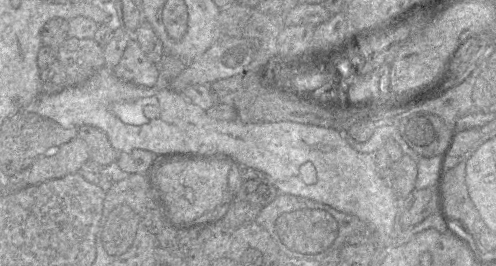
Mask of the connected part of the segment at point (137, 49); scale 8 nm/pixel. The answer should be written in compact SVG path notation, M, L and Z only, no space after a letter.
M133 34L119 63L112 71L117 78L135 85L145 87L160 85L158 65L147 58L139 43L133 38Z

